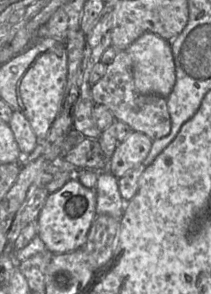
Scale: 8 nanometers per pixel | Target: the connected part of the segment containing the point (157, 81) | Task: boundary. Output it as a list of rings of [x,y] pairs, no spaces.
[[[146,32],[132,42],[125,52],[132,60],[137,91],[144,95],[167,98],[176,81],[170,42],[152,32]]]

